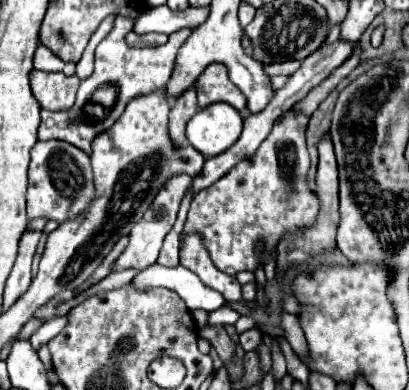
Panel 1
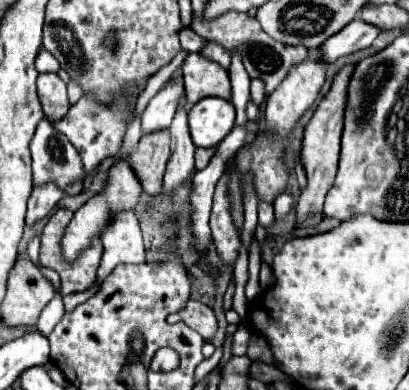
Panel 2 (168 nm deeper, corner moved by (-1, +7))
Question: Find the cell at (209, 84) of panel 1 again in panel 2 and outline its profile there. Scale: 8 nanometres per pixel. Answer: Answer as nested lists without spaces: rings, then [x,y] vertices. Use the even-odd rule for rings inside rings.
[[[189,53],[181,65],[187,103],[193,105],[205,97],[231,99],[229,73],[199,53]]]

